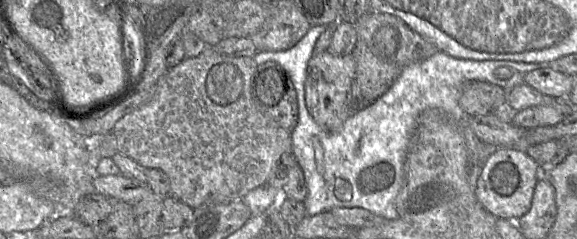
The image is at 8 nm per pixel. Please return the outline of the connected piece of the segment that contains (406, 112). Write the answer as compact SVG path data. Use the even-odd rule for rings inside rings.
M321 25L311 26L293 47L281 51L258 51L253 56L258 65L267 61L280 64L295 88L298 120L291 132L292 152L303 171L307 185L307 197L304 201L307 215L317 215L335 207L359 207L386 219L396 219L398 214L395 199L403 186L409 142L419 116L427 110L439 110L461 128L468 151L468 179L475 192L477 179L490 156L492 145L485 144L468 127L469 117L459 104L466 84L473 81L495 84L495 71L498 68L514 69L526 74L547 66L547 63L465 60L438 52L425 61L403 68L398 79L385 94L351 115L339 131L329 133L314 121L304 97L307 65L318 37L326 28L327 26Z

